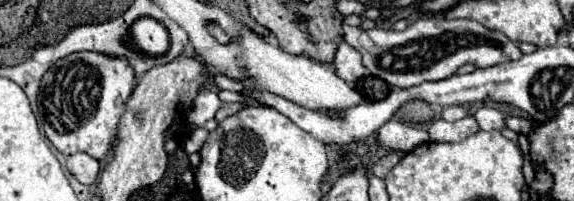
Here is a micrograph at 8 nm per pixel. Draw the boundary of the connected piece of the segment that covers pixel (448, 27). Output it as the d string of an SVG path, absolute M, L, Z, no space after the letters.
M441 16L421 18L415 24L411 24L409 28L405 28L403 32L379 30L379 28L361 30L361 28L353 28L353 26L345 24L343 34L345 34L345 42L349 46L353 46L363 56L363 66L373 76L377 76L377 78L385 80L389 86L397 86L397 88L411 88L421 82L445 80L445 78L453 76L457 72L457 68L463 64L473 64L475 68L491 68L497 64L519 60L519 56L523 56L523 52L515 46L515 42L511 42L503 32L489 30L475 20L445 20Z

